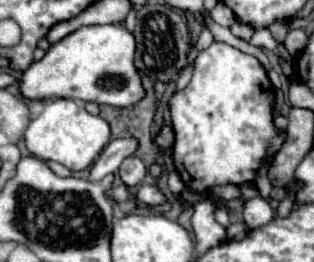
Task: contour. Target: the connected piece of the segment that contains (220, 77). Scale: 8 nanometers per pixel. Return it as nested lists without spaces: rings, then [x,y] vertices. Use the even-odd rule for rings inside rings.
[[[216,41],[208,49],[200,51],[190,83],[182,91],[176,91],[170,99],[174,129],[172,159],[184,185],[202,195],[208,195],[220,185],[256,185],[256,171],[262,167],[266,155],[276,155],[278,147],[282,147],[282,139],[286,139],[286,131],[274,125],[274,103],[274,87],[256,57]]]

